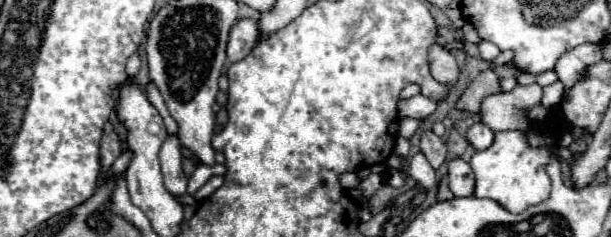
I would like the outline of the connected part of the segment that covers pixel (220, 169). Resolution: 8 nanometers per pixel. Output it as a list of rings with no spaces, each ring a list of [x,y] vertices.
[[[199,164],[197,170],[191,174],[188,179],[187,193],[193,195],[213,174],[225,174],[225,166],[215,164],[215,166],[207,166],[207,164]]]

